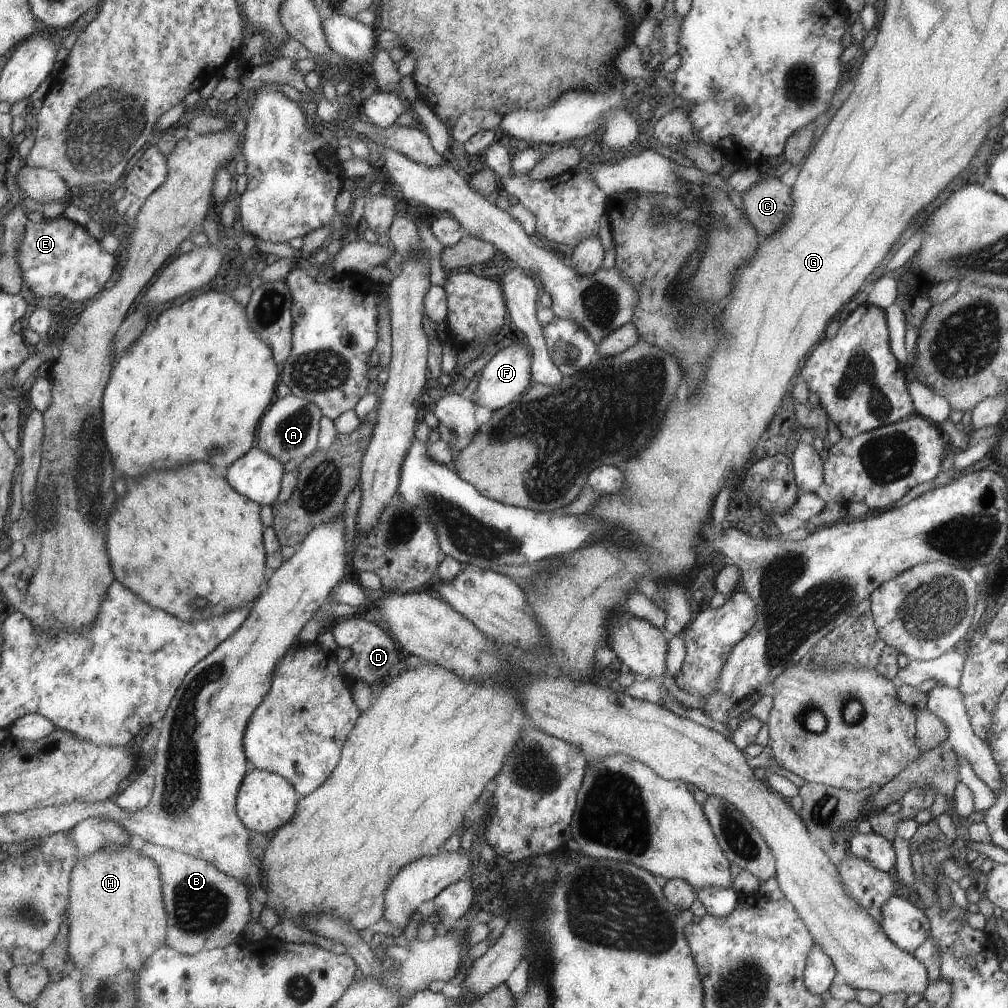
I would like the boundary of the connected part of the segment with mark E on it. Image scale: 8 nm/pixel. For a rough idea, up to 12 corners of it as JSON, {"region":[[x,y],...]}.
{"region":[[27,223],[18,256],[37,296],[91,303],[118,273],[87,228]]}

